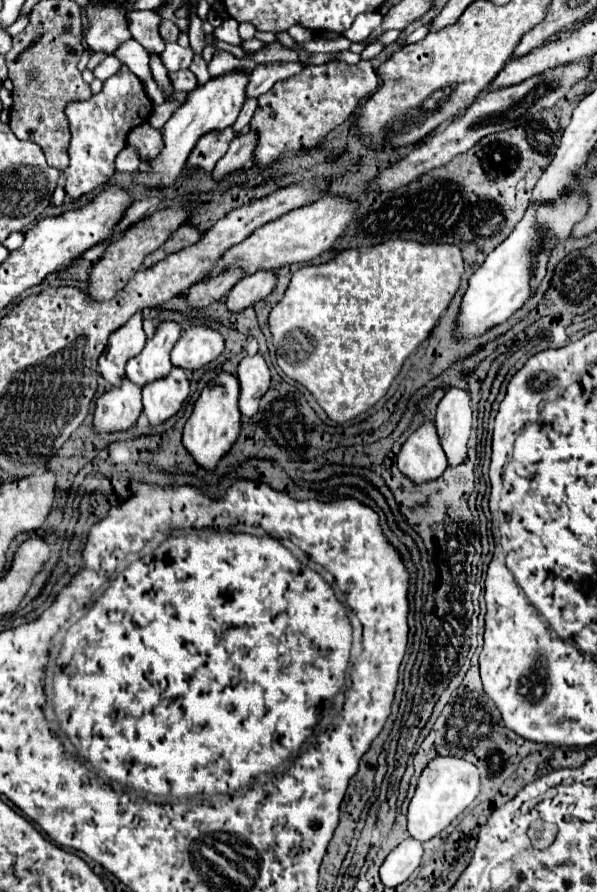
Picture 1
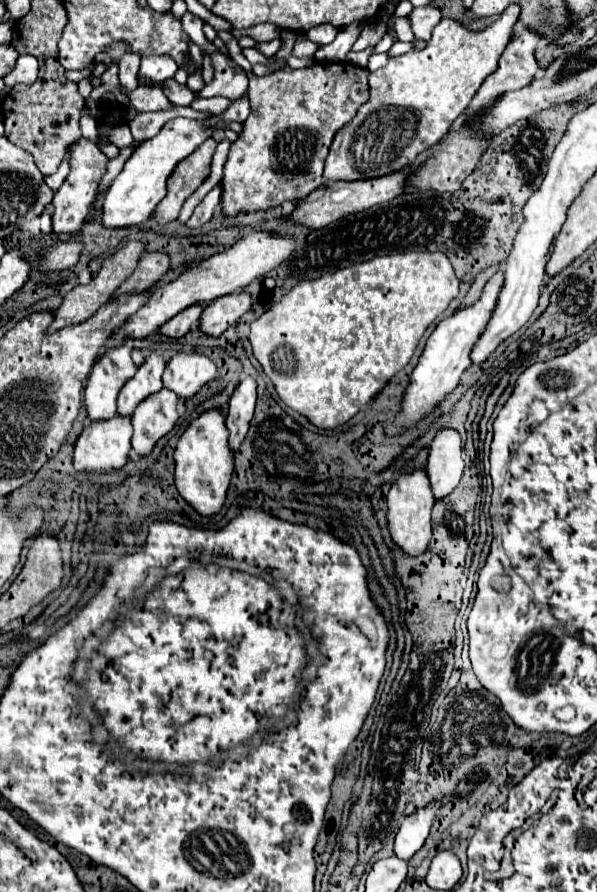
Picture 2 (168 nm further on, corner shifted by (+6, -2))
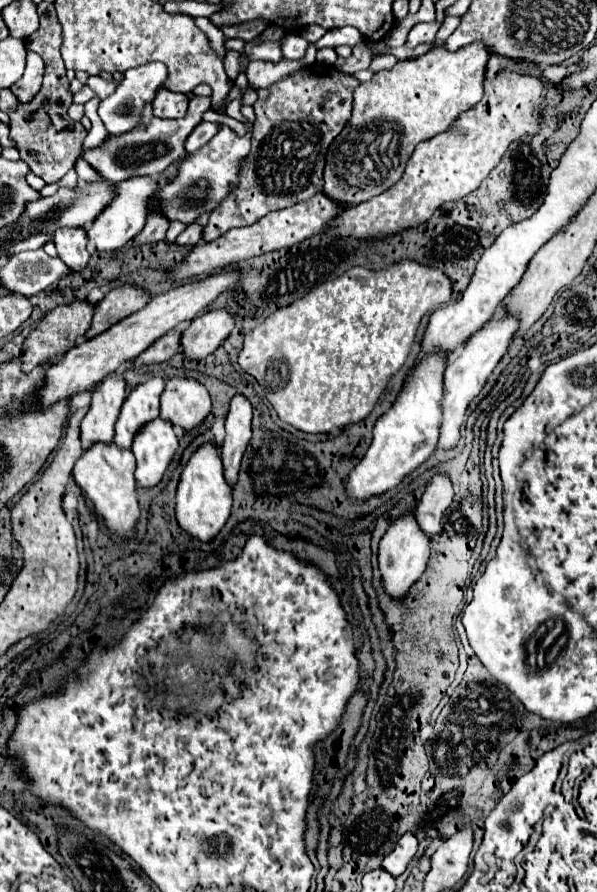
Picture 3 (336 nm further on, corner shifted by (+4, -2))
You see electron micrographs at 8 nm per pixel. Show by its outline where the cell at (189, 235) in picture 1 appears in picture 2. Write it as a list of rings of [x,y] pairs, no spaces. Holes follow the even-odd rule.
[[[146,252],[140,258],[138,268],[130,274],[130,278],[126,278],[122,282],[122,286],[116,290],[116,294],[112,298],[120,296],[124,292],[144,292],[152,284],[156,284],[168,270],[170,270],[170,254],[166,254],[166,252]]]

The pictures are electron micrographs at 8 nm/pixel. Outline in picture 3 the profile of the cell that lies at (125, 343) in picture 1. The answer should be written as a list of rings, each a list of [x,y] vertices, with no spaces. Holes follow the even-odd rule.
[[[120,372],[114,376],[108,376],[92,392],[90,412],[84,416],[80,424],[82,450],[88,450],[96,442],[112,444],[114,424],[124,398],[126,398],[126,382]]]

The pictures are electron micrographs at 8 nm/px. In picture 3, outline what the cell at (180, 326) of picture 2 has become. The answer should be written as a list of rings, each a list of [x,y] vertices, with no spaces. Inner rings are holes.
[[[172,332],[170,336],[164,334],[164,336],[158,338],[150,348],[146,348],[146,350],[132,362],[130,368],[138,370],[138,368],[148,366],[148,364],[166,362],[166,360],[170,360],[178,350],[180,350],[180,332]]]

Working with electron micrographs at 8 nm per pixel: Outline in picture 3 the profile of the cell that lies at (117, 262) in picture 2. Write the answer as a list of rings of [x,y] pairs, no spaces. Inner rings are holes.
[[[72,302],[70,306],[58,306],[52,312],[48,312],[22,344],[24,372],[28,374],[32,368],[54,360],[54,358],[66,354],[72,346],[78,346],[80,342],[84,342],[84,334],[88,330],[92,316],[94,316],[94,306],[90,306],[88,302]]]

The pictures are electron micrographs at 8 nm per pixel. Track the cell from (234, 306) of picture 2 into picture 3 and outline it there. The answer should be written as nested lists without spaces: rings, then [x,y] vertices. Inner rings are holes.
[[[212,310],[194,318],[180,338],[184,358],[202,360],[210,356],[228,338],[232,328],[234,318],[228,310]]]

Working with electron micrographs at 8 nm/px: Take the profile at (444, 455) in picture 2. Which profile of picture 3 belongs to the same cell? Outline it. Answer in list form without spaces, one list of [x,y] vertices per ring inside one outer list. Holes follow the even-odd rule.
[[[436,474],[432,484],[426,488],[422,500],[418,502],[418,506],[414,510],[416,522],[428,538],[432,538],[440,532],[440,520],[442,520],[446,508],[452,504],[452,498],[454,498],[454,486],[452,486],[450,478]]]

